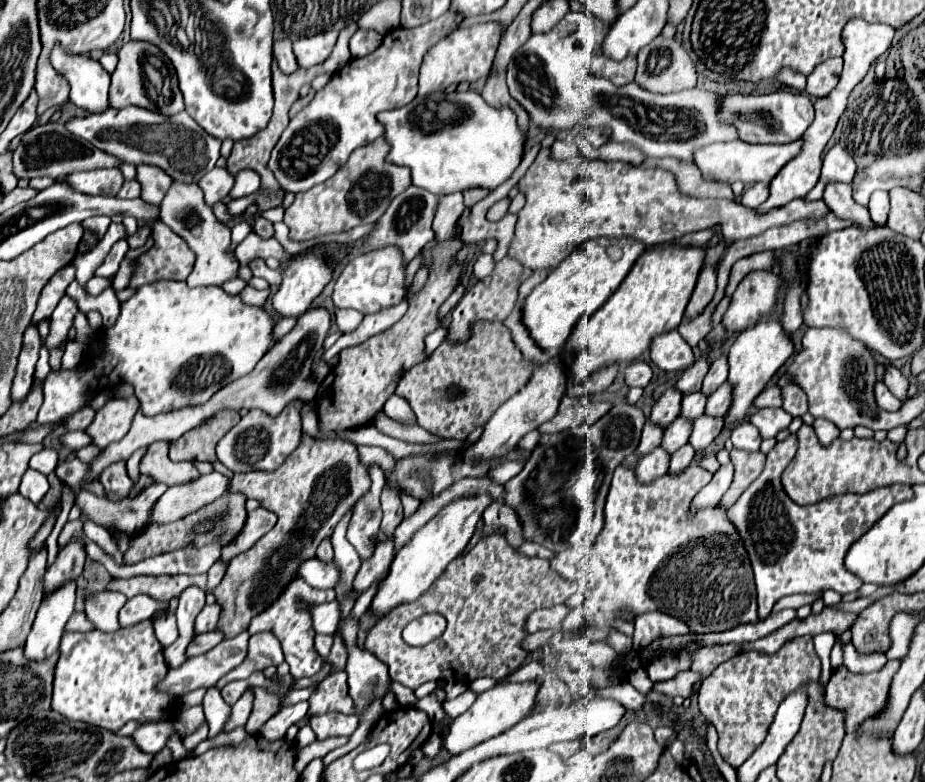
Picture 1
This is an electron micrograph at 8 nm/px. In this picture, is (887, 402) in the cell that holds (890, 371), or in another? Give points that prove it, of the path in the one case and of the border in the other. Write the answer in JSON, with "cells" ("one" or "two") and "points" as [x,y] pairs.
{"cells":"two","points":[[884,381],[885,386],[889,388],[889,390],[899,400],[902,400],[902,403]]}

